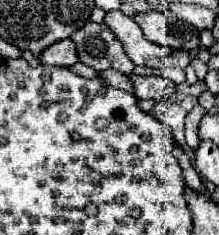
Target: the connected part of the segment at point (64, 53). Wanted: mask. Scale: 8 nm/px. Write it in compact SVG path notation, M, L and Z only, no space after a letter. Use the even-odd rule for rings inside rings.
M63 39L59 43L53 43L39 55L39 61L43 65L59 65L59 67L71 67L77 63L77 53L75 53L75 43L71 39Z

